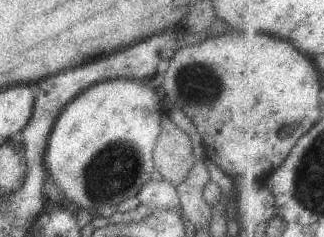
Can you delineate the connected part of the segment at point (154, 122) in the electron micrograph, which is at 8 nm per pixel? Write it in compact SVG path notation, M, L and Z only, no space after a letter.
M147 79L105 80L75 96L57 118L44 155L46 174L61 190L62 204L96 213L104 207L117 206L127 198L137 197L139 190L152 180L155 170L153 150L161 134L161 116L161 96L149 86Z

